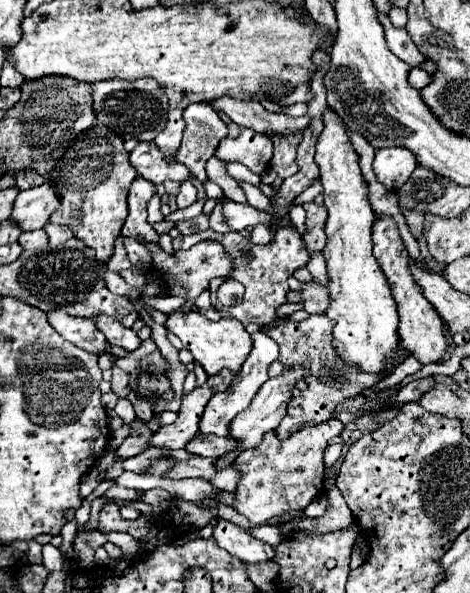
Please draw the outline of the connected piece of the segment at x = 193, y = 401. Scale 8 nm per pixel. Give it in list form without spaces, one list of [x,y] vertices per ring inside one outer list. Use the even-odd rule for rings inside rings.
[[[209,384],[197,386],[193,392],[183,396],[183,404],[179,408],[179,418],[171,426],[163,426],[157,434],[149,438],[149,446],[155,448],[169,448],[169,450],[179,450],[185,448],[185,444],[197,434],[199,430],[199,420],[203,414],[205,404],[211,400],[215,390]]]

